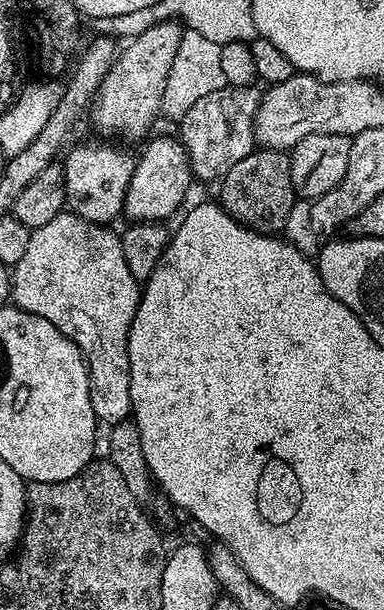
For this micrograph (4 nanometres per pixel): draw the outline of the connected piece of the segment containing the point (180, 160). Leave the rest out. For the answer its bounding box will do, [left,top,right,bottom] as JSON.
[123,137,193,222]

